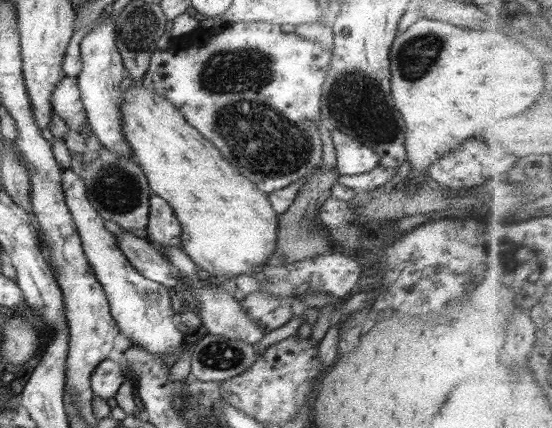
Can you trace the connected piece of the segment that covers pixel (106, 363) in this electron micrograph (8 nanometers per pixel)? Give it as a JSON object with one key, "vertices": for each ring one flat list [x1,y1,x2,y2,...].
{"vertices":[[105,358,91,374,90,384,95,395,107,400,117,395,123,380,125,380,123,364]]}

